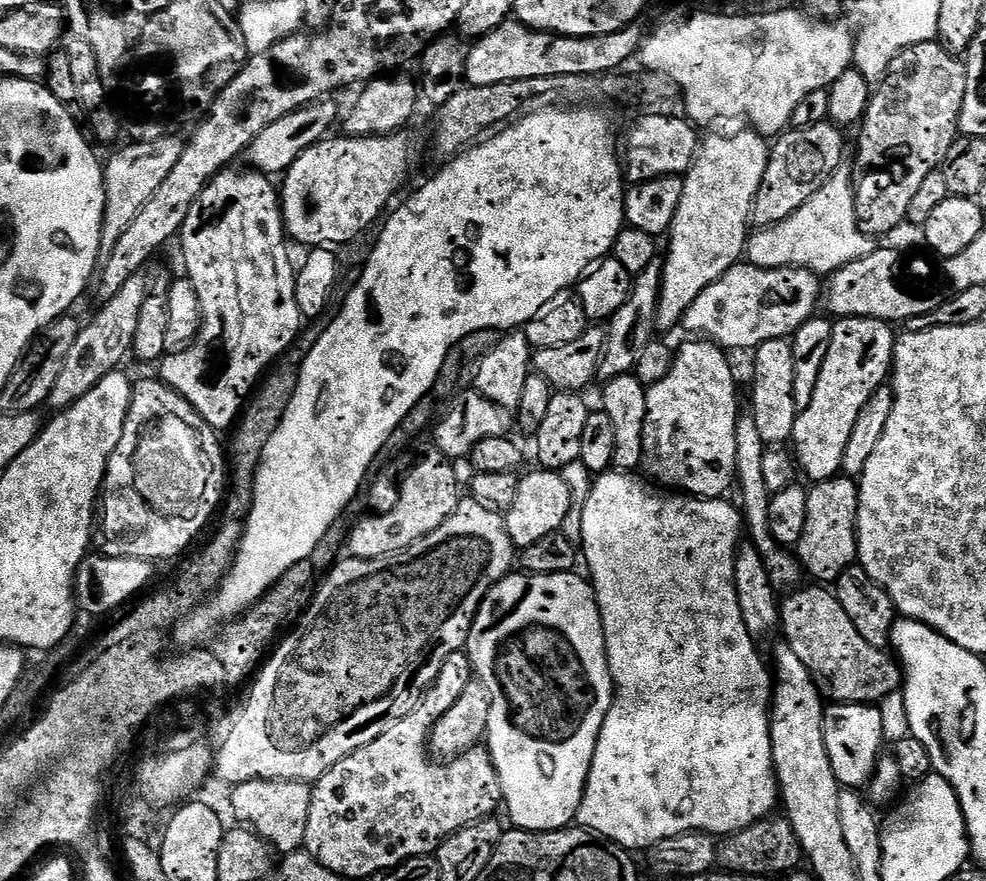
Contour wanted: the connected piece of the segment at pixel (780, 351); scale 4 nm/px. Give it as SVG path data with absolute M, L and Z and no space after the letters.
M791 339L762 342L754 350L756 373L752 376L752 405L754 423L762 434L765 445L784 446L791 441L797 418L794 406L794 350Z

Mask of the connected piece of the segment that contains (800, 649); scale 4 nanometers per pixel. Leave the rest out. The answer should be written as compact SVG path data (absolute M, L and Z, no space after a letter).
M812 586L792 590L783 597L780 605L780 628L783 639L806 662L814 682L825 701L841 704L870 704L881 702L902 684L902 668L883 648L870 646L858 634L850 614L842 610L835 595L827 587Z

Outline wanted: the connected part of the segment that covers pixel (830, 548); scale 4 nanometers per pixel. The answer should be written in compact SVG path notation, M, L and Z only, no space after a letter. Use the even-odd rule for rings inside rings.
M843 474L813 483L808 488L806 530L802 530L802 538L795 544L794 552L801 569L816 579L813 581L835 582L840 573L857 563L856 515L859 501L857 481Z

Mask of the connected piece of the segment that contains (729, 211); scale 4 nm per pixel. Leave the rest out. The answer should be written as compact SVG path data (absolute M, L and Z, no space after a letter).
M755 130L737 136L712 136L703 141L696 161L683 177L682 202L666 233L668 257L663 257L657 329L672 328L683 321L694 298L726 270L741 263L750 239L752 203L766 174L770 144Z

